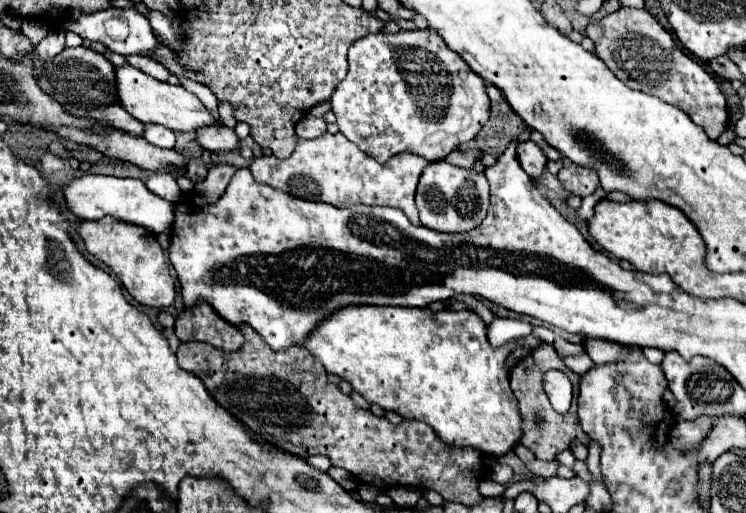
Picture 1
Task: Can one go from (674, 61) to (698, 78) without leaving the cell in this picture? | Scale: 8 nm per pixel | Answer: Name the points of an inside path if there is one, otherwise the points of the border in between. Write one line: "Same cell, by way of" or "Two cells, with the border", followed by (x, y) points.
Same cell, by way of (698, 74)

